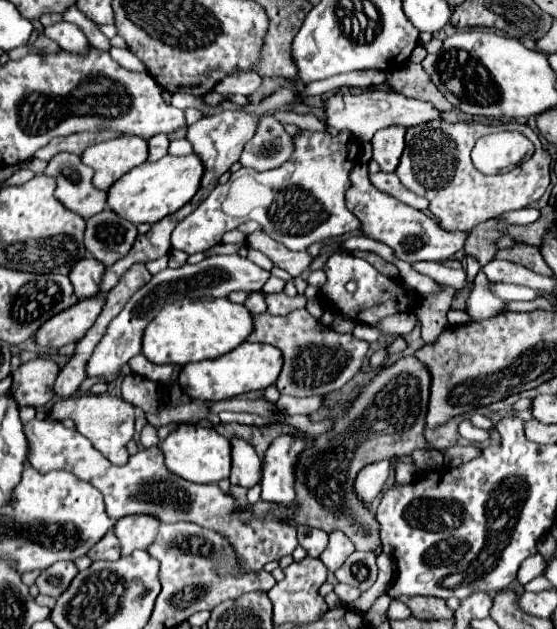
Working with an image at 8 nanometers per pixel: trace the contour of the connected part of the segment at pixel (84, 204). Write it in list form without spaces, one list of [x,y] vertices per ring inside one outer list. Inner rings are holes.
[[[59,153],[55,155],[43,175],[55,175],[55,165],[59,167],[59,175],[55,177],[55,197],[71,211],[79,213],[83,219],[89,219],[105,209],[107,193],[93,187],[91,177],[93,171],[81,163],[77,155]]]

